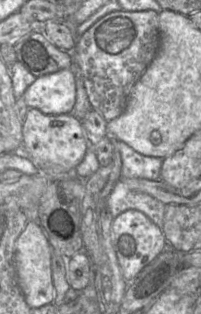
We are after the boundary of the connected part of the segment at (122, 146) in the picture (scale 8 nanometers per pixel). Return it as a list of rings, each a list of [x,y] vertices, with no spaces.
[[[113,140],[113,145],[121,155],[122,177],[161,180],[161,167],[165,158],[142,155],[120,140]]]

